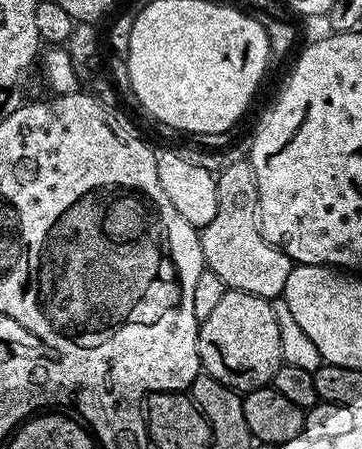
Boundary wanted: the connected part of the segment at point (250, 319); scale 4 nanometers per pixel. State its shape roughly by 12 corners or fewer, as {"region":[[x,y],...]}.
{"region":[[227,291],[199,324],[205,372],[239,394],[284,363],[267,298]]}

